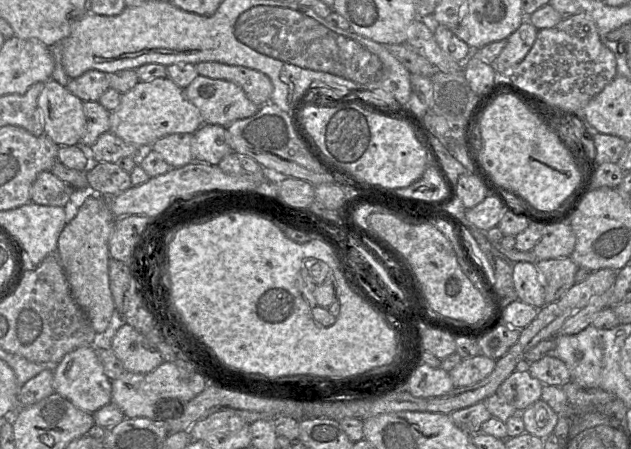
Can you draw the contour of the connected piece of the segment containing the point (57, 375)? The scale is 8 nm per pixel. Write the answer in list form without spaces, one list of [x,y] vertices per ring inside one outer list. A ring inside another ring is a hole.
[[[94,346],[78,347],[53,366],[54,391],[77,408],[94,413],[111,402],[112,381],[106,376]]]

